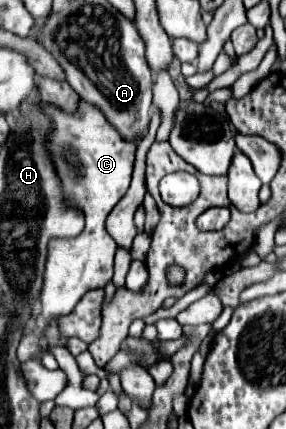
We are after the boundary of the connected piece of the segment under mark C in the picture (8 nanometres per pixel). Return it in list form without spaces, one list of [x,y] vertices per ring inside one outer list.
[[[79,102],[79,112],[69,116],[61,114],[61,110],[53,110],[53,106],[45,106],[45,112],[51,116],[55,130],[49,138],[49,150],[53,156],[53,164],[57,166],[57,174],[75,200],[75,204],[85,214],[85,230],[77,238],[65,238],[53,242],[49,246],[49,258],[45,268],[45,286],[41,292],[41,314],[37,316],[37,326],[33,332],[25,334],[17,356],[21,362],[39,358],[39,362],[57,370],[59,364],[51,350],[41,350],[41,342],[45,338],[45,330],[51,320],[67,316],[81,296],[95,288],[105,288],[113,278],[113,256],[117,250],[115,240],[105,230],[105,220],[115,204],[125,196],[131,184],[131,172],[135,162],[135,146],[129,142],[121,142],[121,136],[105,122],[105,116],[87,102]]]

